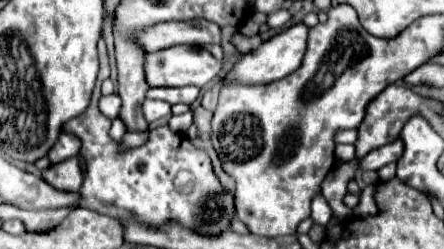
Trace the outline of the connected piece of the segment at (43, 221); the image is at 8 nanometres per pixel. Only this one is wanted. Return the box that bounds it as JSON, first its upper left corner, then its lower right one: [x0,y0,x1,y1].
[18,209,68,231]

